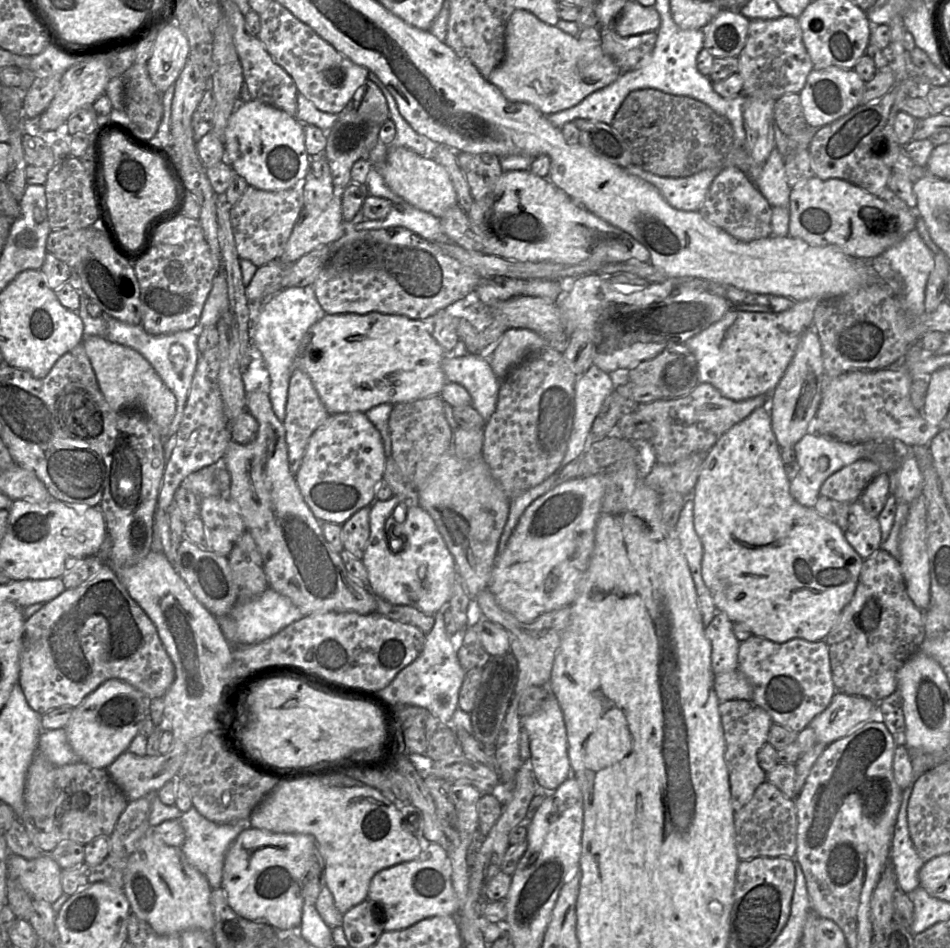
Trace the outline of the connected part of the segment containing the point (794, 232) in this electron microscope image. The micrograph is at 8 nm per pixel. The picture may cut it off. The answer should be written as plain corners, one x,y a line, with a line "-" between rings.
817,176
812,178
800,181
795,186
791,188
790,193
790,205
789,205
789,214
790,214
790,222
789,222
789,235
796,238
801,238
805,242
814,246
826,246
826,245
836,245
846,254
858,257
861,259
873,259
879,255
882,255
887,249
901,242
904,237
912,230
915,229
918,215
915,210
903,210
898,209
879,198
876,195
873,195
861,187
854,185
846,180
838,179
838,178
830,178
830,179
821,179

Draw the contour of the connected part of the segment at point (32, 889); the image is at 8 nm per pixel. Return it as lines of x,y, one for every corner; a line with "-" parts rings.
12,853
8,857
8,876
17,878
32,899
44,900
50,904
64,893
61,885
61,871
62,869
48,854
42,854
31,860

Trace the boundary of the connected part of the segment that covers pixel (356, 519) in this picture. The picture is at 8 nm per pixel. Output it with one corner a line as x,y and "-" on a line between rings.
371,505
360,508
341,525
343,549
357,559
362,559
370,535
369,514

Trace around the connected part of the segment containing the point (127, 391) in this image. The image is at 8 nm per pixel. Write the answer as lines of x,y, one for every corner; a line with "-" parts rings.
85,336
82,343
99,389
109,406
115,411
140,409
158,426
165,441
175,413
176,399
151,364
133,348
111,342
105,337

